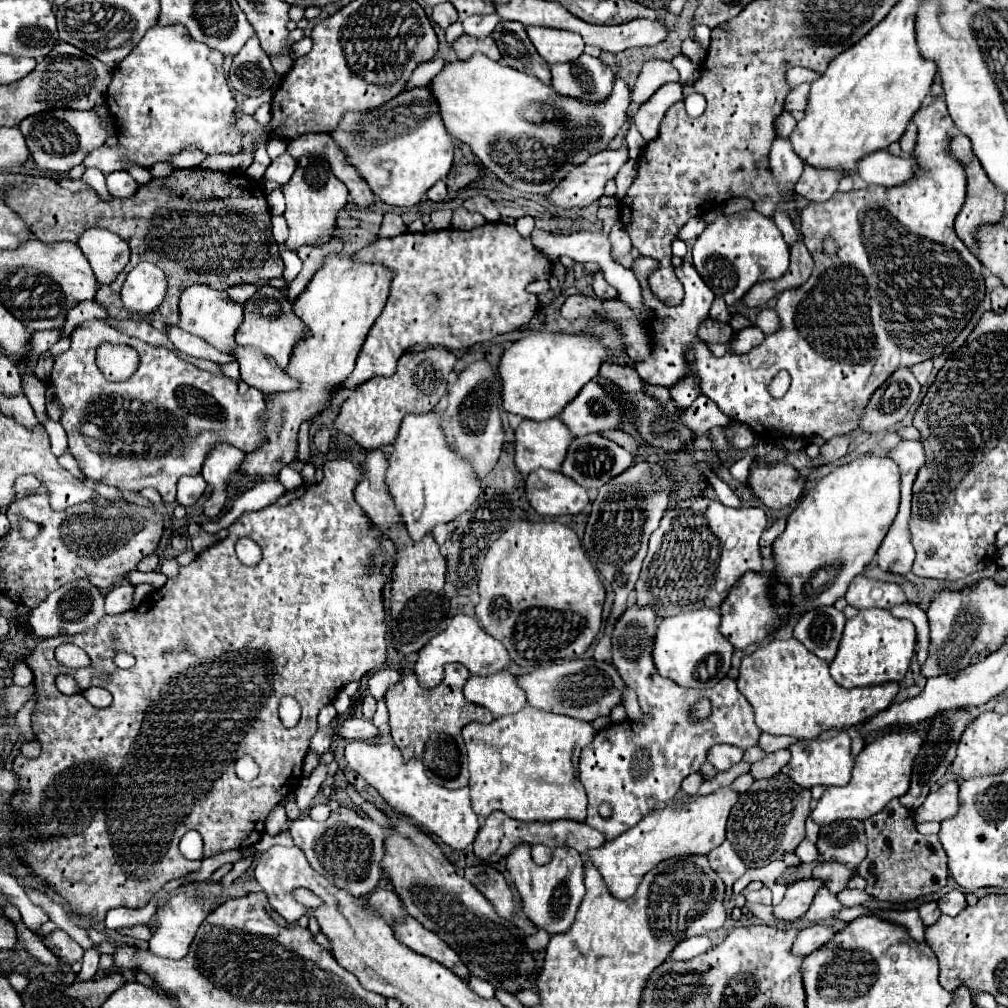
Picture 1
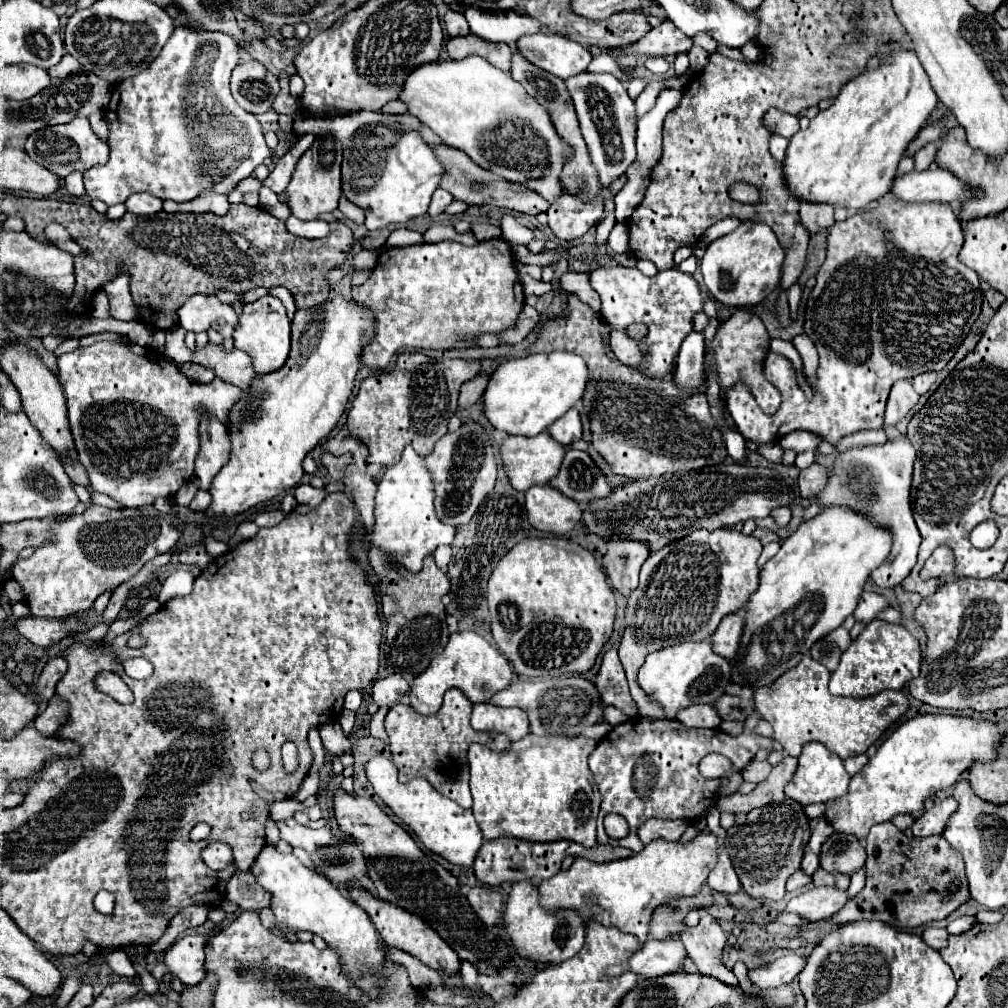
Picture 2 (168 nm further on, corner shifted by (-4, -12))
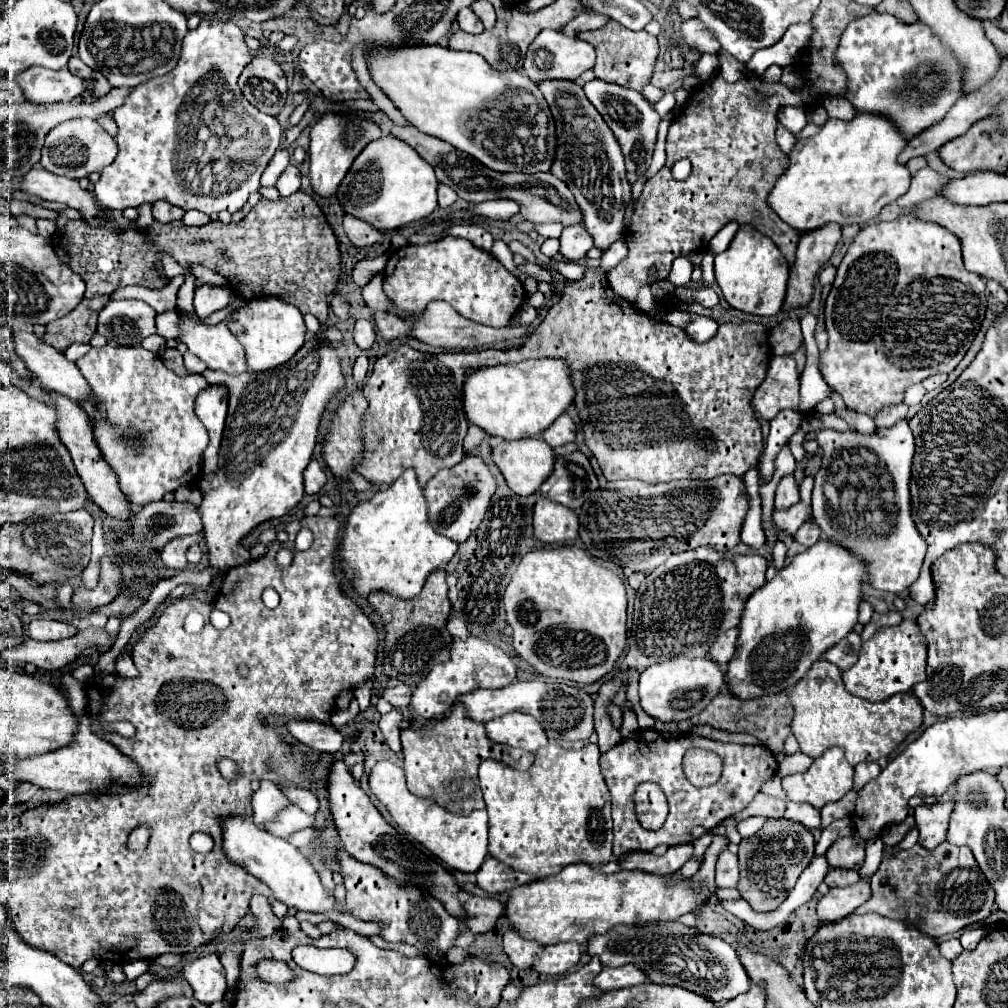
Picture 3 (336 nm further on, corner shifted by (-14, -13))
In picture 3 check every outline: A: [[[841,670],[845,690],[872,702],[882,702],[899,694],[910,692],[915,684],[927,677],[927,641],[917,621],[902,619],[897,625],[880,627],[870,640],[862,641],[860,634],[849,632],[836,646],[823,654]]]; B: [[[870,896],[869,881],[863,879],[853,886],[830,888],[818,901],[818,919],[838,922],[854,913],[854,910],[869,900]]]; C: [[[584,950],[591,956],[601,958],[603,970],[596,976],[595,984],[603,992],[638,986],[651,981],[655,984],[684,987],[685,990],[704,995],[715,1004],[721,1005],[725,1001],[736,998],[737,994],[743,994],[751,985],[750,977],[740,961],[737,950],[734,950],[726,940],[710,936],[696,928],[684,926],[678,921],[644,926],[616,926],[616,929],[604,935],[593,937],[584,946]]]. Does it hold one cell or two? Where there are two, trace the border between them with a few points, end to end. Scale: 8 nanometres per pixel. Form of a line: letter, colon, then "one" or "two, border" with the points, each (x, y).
A: two, border (863, 641), (855, 662), (841, 673)
B: one
C: two, border (603, 967), (619, 966), (631, 962), (637, 965), (649, 980)

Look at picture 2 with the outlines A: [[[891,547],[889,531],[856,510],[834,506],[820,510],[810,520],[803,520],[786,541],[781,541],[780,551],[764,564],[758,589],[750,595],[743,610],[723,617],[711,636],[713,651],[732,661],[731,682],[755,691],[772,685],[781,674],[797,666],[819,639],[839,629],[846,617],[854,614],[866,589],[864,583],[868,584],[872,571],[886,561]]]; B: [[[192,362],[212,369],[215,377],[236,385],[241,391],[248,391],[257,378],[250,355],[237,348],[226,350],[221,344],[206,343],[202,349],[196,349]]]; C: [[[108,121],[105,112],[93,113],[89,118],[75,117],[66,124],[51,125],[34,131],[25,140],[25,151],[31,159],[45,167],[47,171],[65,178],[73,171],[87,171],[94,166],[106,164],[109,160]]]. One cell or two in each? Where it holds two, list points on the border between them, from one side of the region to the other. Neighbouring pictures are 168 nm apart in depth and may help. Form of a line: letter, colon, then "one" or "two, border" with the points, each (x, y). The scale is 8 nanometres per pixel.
A: two, border (742, 611), (744, 620), (741, 637), (732, 660)
B: one
C: two, border (88, 118), (91, 128), (106, 142)

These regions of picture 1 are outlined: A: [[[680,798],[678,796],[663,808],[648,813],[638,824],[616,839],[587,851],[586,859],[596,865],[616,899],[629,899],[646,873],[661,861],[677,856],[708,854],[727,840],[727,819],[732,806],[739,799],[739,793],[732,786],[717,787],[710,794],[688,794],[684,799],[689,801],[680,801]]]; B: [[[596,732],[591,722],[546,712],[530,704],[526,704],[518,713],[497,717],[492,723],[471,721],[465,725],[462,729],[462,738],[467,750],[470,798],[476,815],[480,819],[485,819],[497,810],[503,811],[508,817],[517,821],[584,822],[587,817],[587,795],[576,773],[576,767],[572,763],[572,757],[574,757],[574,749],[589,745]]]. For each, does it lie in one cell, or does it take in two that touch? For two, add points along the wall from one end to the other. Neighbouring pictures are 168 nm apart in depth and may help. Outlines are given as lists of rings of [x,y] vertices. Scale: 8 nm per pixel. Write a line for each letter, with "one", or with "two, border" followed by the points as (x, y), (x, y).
A: one
B: one

